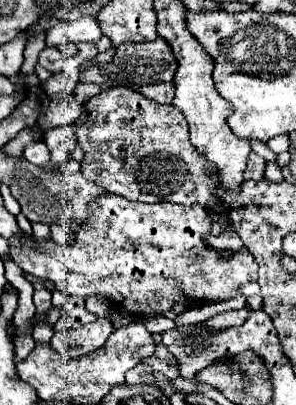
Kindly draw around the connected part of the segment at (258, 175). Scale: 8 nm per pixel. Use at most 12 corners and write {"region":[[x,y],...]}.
{"region":[[251,153],[247,159],[245,179],[261,181],[267,161]]}

